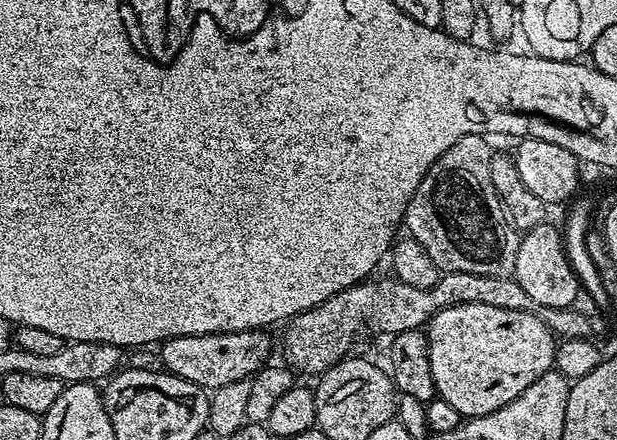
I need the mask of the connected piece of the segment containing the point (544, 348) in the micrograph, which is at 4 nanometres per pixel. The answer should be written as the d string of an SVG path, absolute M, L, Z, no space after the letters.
M459 304L438 310L427 323L431 373L437 397L447 400L466 419L487 416L515 400L543 372L554 369L555 335L536 314L525 310L495 308L491 304Z

